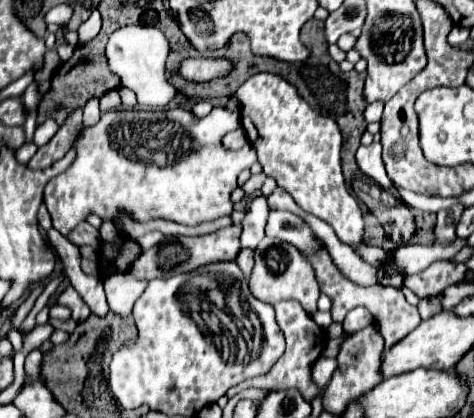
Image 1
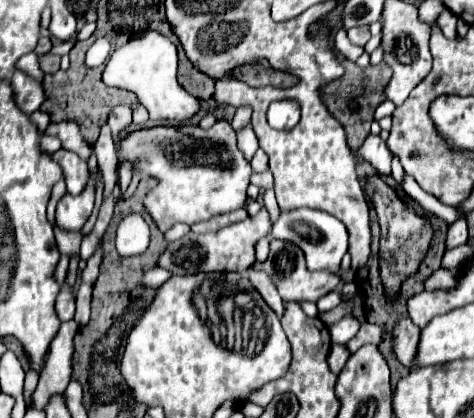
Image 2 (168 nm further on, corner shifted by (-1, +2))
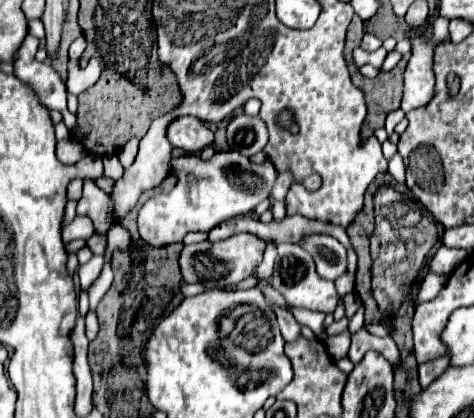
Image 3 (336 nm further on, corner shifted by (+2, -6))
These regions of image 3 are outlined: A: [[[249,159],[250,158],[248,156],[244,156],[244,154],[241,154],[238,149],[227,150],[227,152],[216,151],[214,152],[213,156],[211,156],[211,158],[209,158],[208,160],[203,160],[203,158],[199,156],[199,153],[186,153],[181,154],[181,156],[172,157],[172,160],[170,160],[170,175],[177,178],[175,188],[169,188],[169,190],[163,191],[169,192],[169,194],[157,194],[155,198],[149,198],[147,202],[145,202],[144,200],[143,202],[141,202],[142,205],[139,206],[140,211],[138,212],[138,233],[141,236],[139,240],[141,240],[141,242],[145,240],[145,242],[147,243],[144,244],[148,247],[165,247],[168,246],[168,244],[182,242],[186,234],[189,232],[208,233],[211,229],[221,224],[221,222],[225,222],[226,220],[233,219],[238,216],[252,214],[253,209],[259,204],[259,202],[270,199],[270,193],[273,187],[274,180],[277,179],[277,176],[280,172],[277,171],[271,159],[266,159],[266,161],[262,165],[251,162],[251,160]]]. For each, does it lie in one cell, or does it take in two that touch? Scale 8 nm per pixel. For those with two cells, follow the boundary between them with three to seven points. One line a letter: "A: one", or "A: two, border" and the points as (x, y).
A: one

